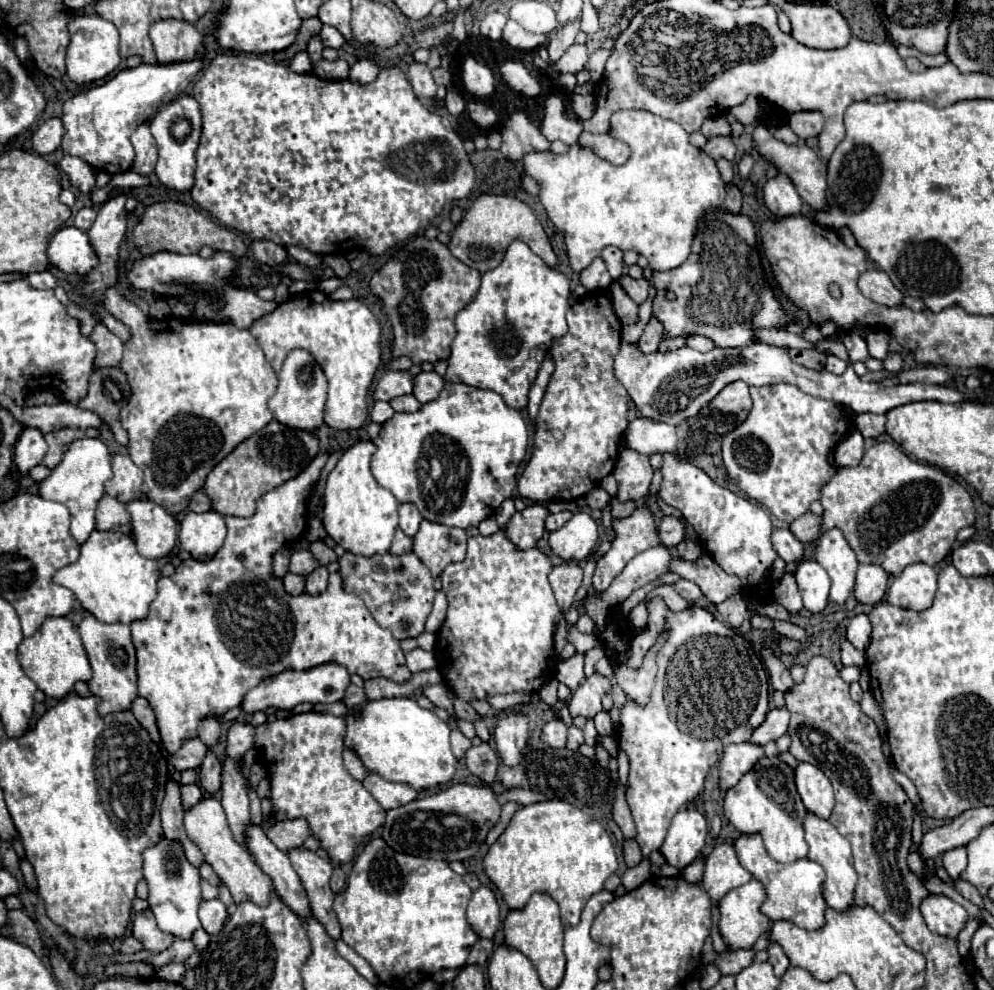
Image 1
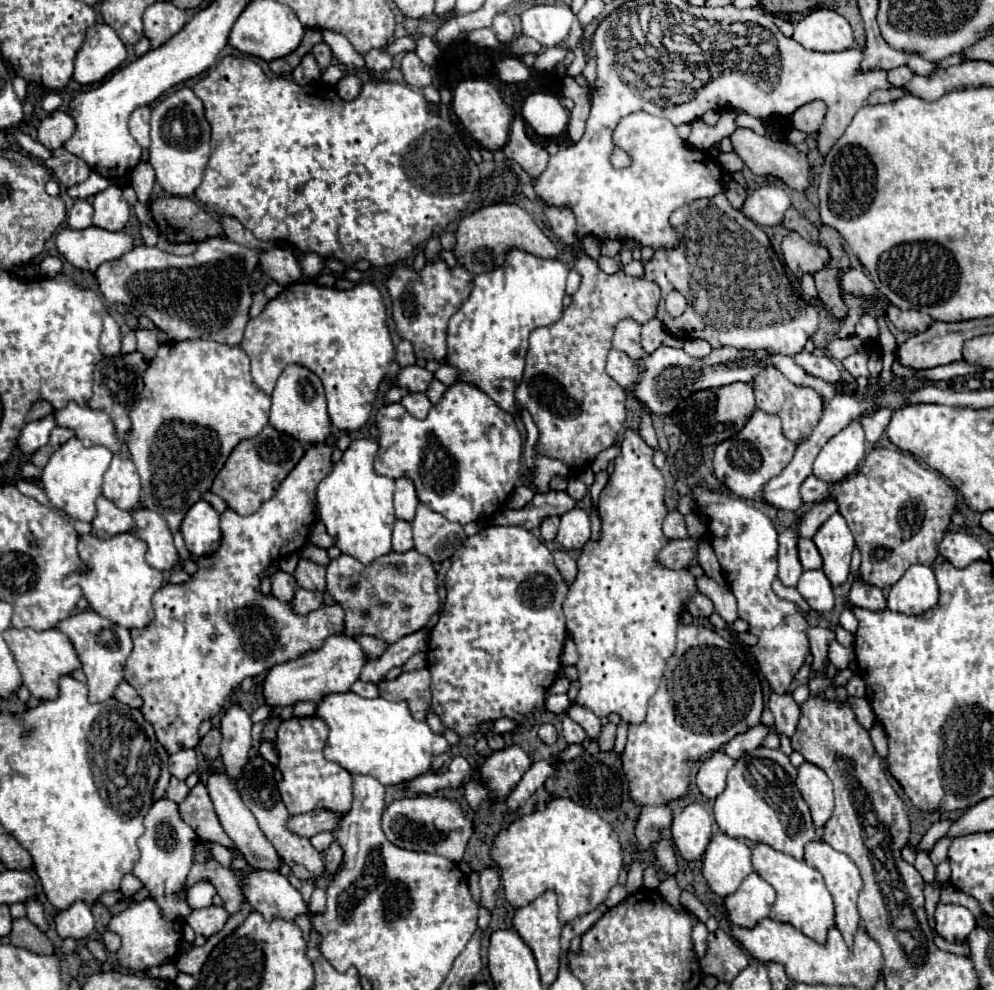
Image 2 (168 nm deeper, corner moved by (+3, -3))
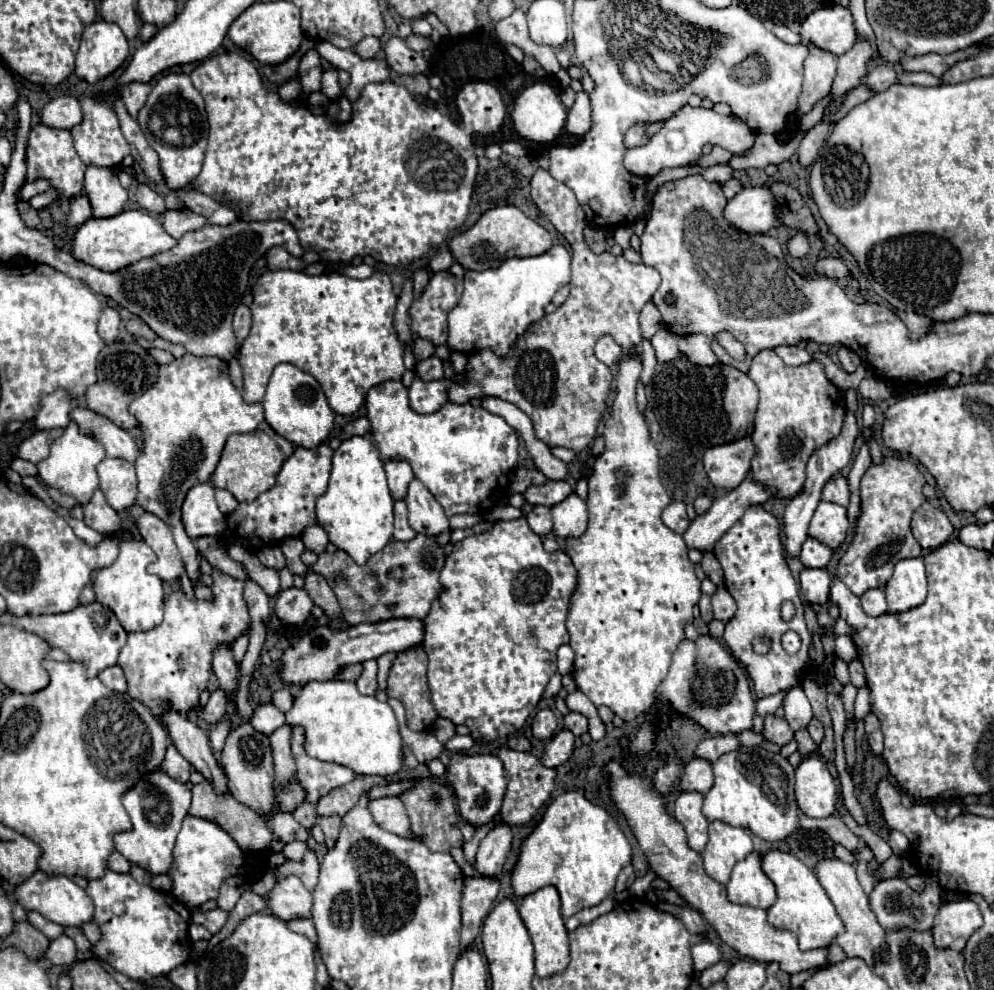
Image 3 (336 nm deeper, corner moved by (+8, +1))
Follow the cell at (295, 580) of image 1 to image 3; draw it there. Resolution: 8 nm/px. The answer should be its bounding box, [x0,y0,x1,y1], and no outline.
[227,546,281,596]

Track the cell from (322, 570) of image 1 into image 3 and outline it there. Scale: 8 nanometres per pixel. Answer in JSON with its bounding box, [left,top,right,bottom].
[275,588,313,626]

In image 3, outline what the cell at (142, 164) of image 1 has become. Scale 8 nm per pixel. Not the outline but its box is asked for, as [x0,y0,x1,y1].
[121,82,153,118]

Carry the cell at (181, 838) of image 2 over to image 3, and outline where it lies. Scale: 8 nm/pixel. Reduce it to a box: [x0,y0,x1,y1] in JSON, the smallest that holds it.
[115,772,191,874]

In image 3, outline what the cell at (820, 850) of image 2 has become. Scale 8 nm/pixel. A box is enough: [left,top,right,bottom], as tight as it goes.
[815,858,885,966]

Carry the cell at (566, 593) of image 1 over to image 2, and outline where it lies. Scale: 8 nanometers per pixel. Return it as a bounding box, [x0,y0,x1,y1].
[552,550,576,584]

